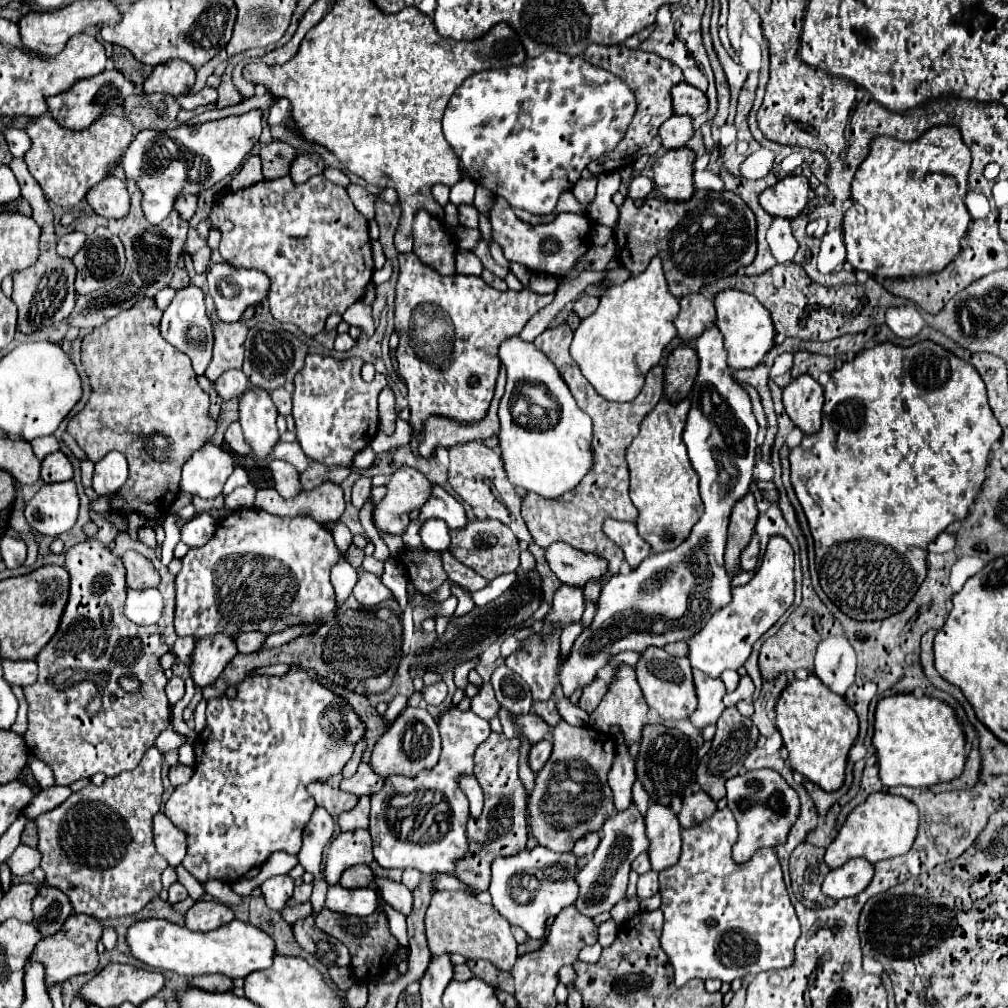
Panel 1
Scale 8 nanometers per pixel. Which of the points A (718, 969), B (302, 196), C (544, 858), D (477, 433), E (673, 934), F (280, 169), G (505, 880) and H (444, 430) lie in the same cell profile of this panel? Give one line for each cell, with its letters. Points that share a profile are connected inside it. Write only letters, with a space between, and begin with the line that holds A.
A E
B
C G
D H
F

